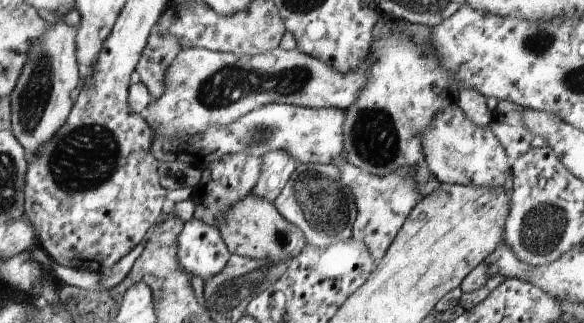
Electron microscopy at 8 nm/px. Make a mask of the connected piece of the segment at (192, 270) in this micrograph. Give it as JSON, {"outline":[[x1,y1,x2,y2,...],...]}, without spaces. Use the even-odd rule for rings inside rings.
{"outline":[[195,218,185,223,177,243,177,259,183,271,186,271,190,277,198,275,203,281,213,278,214,275,221,274,225,270,226,263,231,258,232,253,229,252,219,227,204,224]]}

